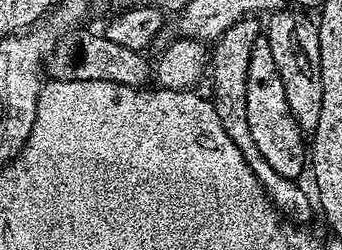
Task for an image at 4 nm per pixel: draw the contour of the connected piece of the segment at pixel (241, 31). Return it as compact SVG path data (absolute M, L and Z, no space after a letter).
M248 16L238 21L235 26L222 34L218 40L212 41L211 51L208 53L208 79L213 79L213 93L211 99L219 118L223 122L223 130L227 130L227 138L231 138L235 146L238 146L243 154L244 161L259 179L265 193L277 209L286 219L294 225L305 226L315 216L315 206L312 197L299 186L298 181L283 178L272 170L271 166L262 158L259 148L255 145L251 135L251 128L247 121L247 72L250 69L251 52L257 39L260 39L261 32L254 17Z

